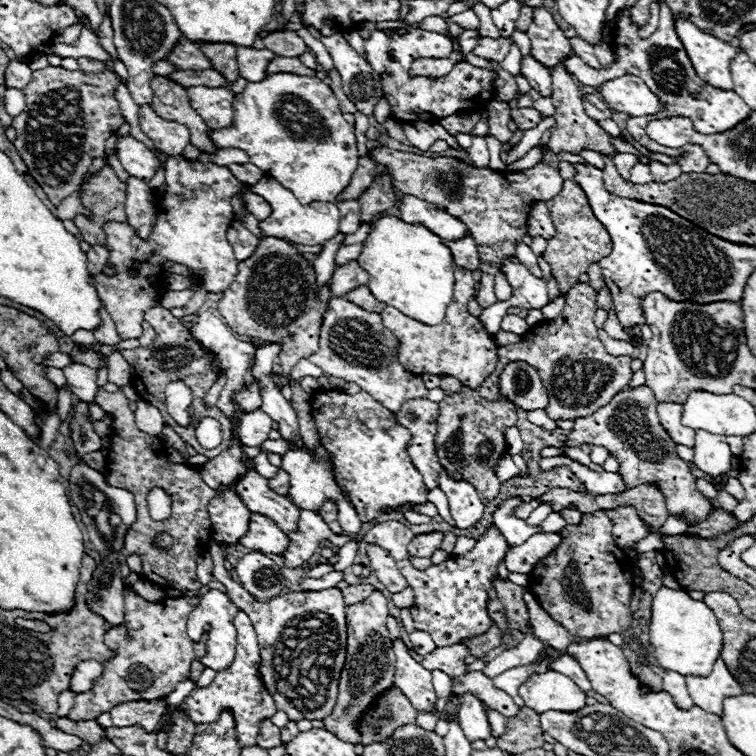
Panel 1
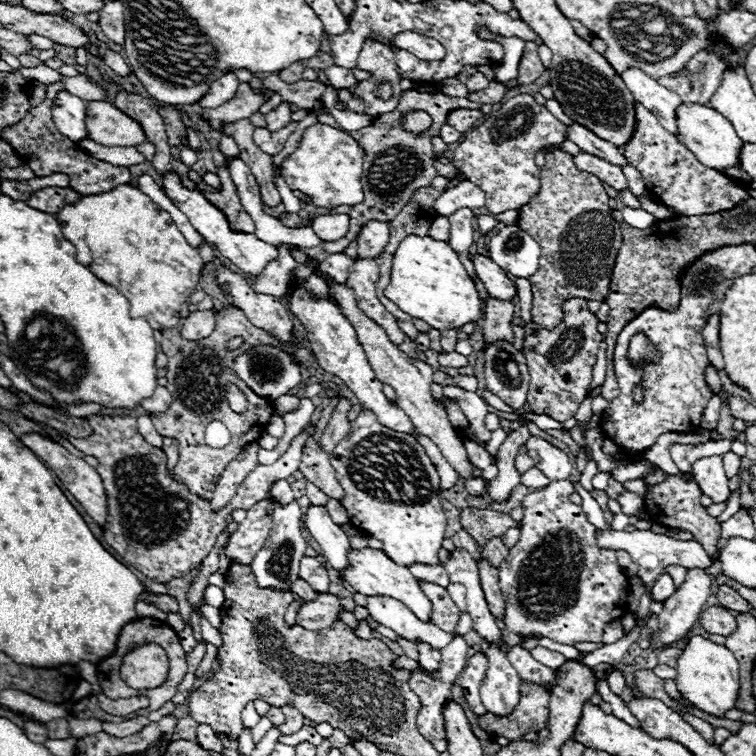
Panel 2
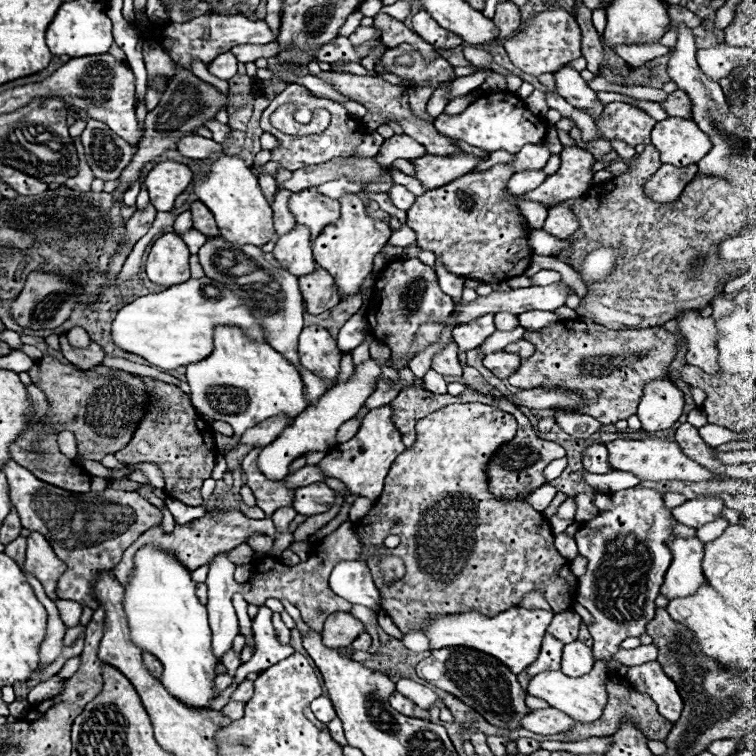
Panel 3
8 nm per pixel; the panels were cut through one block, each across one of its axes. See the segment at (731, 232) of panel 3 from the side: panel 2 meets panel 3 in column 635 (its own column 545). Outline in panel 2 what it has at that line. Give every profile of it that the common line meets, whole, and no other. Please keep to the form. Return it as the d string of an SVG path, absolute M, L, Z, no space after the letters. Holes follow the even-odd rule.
M550 152L546 154L546 164L540 170L542 182L540 192L524 204L524 208L518 210L518 226L524 228L542 248L542 260L540 270L536 276L530 278L530 284L534 292L532 298L532 322L544 326L544 328L556 328L562 320L562 302L568 298L584 298L584 300L604 300L610 290L610 276L614 268L614 260L618 256L622 234L620 224L612 216L612 208L608 206L608 194L602 186L602 182L588 174L580 172L572 164L572 156L566 152Z

